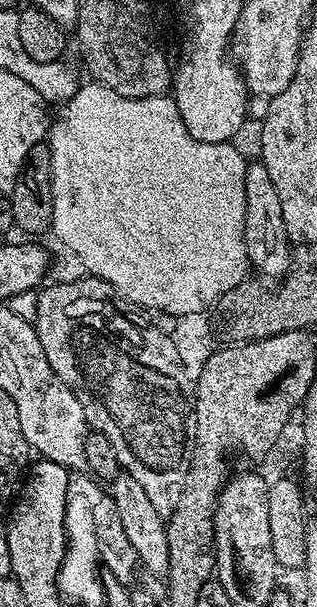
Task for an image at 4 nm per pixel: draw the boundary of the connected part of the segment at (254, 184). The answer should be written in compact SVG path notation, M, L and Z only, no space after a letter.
M262 160L250 162L245 171L245 227L243 228L245 251L250 268L255 269L260 278L282 279L292 272L291 249L293 243L285 231L285 219L281 219L281 198L277 196L277 187L273 187L273 178L263 165Z

